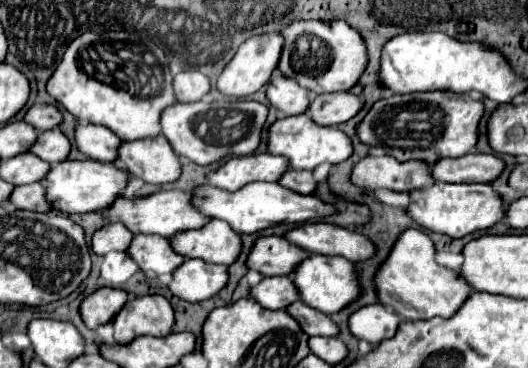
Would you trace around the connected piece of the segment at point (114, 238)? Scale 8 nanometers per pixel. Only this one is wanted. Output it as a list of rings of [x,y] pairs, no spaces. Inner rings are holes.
[[[106,224],[98,228],[92,236],[92,250],[98,256],[104,256],[112,250],[126,250],[128,242],[132,242],[132,232],[126,230],[122,224]]]

